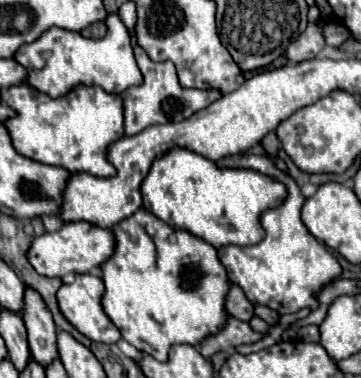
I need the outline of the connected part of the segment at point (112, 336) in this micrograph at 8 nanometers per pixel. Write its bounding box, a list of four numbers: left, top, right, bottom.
[56,274,120,344]

